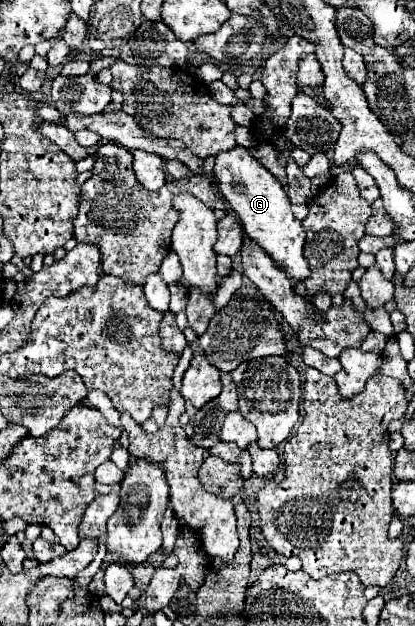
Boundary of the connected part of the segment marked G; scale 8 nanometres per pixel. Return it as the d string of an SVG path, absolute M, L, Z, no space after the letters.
M236 146L228 152L220 152L216 156L214 178L218 182L220 192L232 206L232 210L242 220L246 234L272 258L274 266L278 266L286 272L292 288L296 288L298 282L306 280L310 276L310 266L308 266L308 260L304 258L306 232L304 232L300 220L294 218L294 214L290 210L292 204L290 204L282 184L264 166L260 166L250 156L250 152L242 146Z

